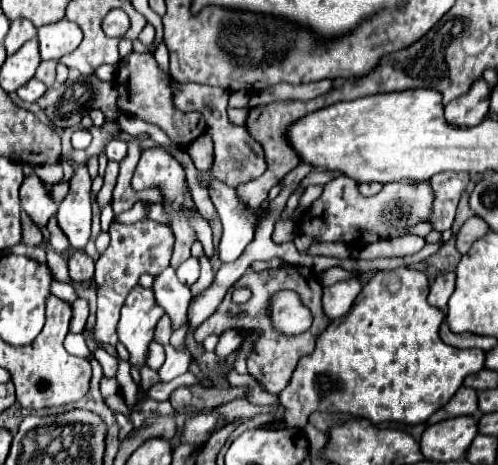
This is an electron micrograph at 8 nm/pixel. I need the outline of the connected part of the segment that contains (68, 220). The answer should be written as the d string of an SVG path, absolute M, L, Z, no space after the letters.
M73 162L73 186L59 204L57 220L73 248L85 248L91 238L91 192L87 162Z

